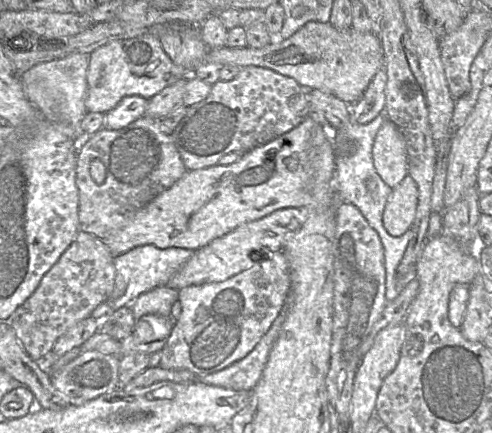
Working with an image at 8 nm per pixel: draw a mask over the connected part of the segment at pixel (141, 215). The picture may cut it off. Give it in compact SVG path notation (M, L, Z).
M308 115L291 131L243 153L230 165L214 165L198 170L187 171L170 188L156 196L139 210L124 227L114 231L102 241L114 257L137 246L150 244L165 249L171 247L197 250L236 227L260 219L272 212L289 207L310 207L314 182L333 184L336 151L332 140L320 146L312 145L314 119Z

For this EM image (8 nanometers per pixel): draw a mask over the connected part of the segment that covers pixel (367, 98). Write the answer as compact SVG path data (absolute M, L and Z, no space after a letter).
M383 64L368 85L362 98L353 106L348 106L348 113L353 113L357 123L367 124L384 111L386 82L387 74Z

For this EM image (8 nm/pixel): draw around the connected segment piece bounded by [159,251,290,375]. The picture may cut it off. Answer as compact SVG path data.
M282 251L259 257L248 269L220 282L207 282L178 291L181 314L172 324L172 331L159 353L159 366L164 369L186 369L195 375L217 372L244 358L270 329L285 306L290 290L290 271Z

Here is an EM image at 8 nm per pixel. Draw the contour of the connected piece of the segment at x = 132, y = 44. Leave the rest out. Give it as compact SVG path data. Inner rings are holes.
M143 34L131 39L113 40L89 54L85 106L89 112L106 114L126 96L136 95L149 100L186 76L190 73L172 62L155 35Z

